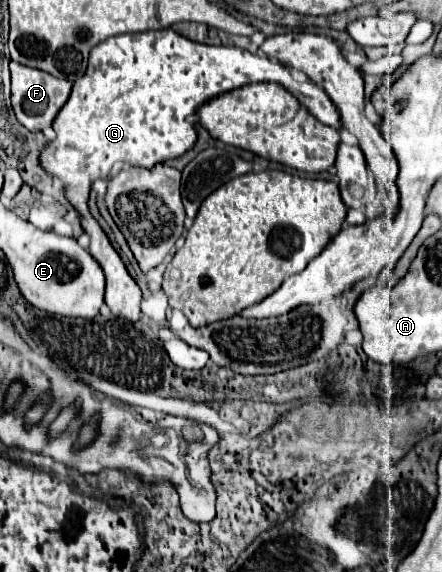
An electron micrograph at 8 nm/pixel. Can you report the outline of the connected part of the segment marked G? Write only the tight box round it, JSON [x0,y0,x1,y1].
[41,29,341,321]

